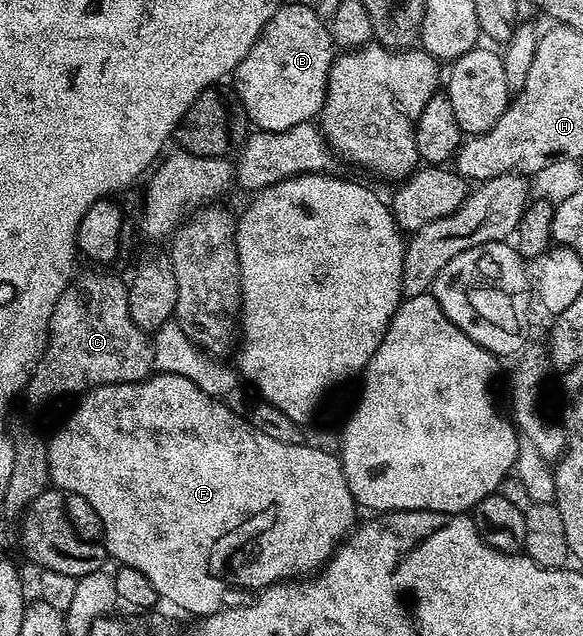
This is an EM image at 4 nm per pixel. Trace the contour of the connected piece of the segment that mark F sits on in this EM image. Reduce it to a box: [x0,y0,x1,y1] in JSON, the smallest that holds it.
[47,372,356,617]

